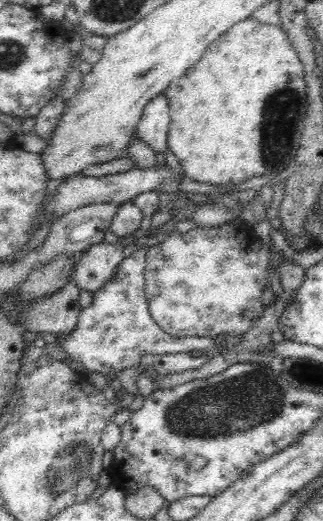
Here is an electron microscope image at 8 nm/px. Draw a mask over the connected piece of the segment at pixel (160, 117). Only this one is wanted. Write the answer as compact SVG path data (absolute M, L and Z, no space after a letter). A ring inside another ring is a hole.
M160 93L152 97L144 107L142 117L135 129L135 138L147 143L152 151L165 154L169 149L167 136L170 122L167 97L164 93Z

